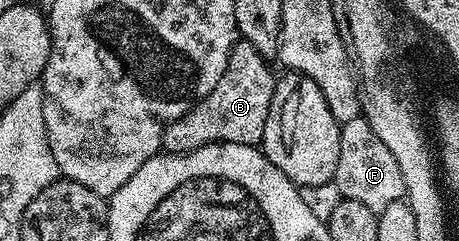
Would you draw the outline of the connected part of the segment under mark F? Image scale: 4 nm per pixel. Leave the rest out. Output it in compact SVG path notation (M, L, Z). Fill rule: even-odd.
M362 115L341 125L339 166L335 166L332 183L337 185L344 199L363 202L367 210L378 214L387 210L391 202L404 197L405 183L403 174L399 174L399 162L395 162L391 150L383 146L383 138L378 138L375 130L371 130L371 126Z

